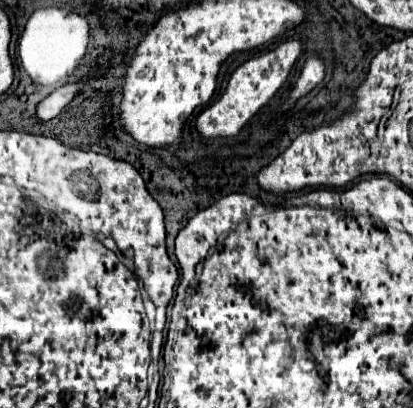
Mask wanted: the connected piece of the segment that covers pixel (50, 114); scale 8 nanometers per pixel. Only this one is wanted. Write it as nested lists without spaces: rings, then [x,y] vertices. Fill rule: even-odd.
[[[66,84],[66,86],[62,86],[62,88],[58,88],[58,90],[54,90],[46,100],[42,100],[38,106],[36,106],[36,116],[40,118],[40,120],[52,120],[54,116],[58,116],[60,114],[60,110],[76,96],[76,92],[80,90],[82,86],[78,86],[78,84]]]

